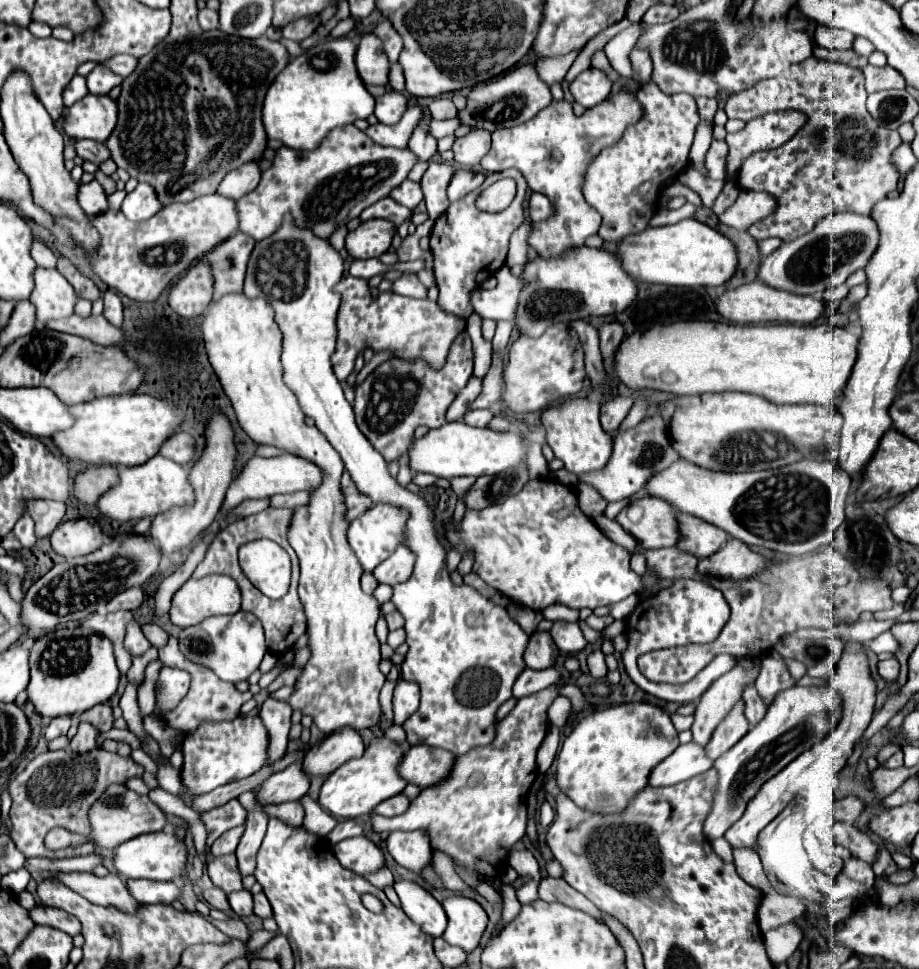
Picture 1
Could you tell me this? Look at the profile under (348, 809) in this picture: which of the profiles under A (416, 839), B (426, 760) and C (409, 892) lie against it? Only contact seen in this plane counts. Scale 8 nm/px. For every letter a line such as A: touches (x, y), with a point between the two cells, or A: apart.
A: apart
B: touches (397, 766)
C: apart

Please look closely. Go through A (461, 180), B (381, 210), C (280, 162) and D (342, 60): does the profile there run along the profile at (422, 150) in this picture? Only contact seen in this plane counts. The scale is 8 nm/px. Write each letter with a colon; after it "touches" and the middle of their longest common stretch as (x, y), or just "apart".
A: apart
B: apart
C: touches (412, 152)
D: apart

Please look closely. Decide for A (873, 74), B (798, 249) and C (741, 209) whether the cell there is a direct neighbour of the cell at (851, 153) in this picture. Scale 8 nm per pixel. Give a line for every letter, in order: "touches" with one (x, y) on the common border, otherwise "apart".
A: touches (864, 81)
B: touches (823, 218)
C: touches (766, 215)

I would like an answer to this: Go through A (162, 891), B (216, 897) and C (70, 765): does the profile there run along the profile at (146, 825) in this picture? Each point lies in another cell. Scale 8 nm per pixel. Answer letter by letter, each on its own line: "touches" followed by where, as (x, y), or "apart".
A: apart
B: apart
C: touches (97, 799)

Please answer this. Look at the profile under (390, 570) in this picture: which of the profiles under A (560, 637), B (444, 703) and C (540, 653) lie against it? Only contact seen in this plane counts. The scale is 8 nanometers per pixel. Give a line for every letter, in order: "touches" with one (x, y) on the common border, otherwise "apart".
A: apart
B: touches (413, 564)
C: apart

